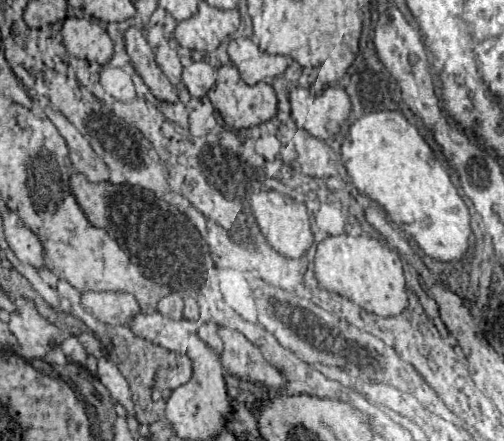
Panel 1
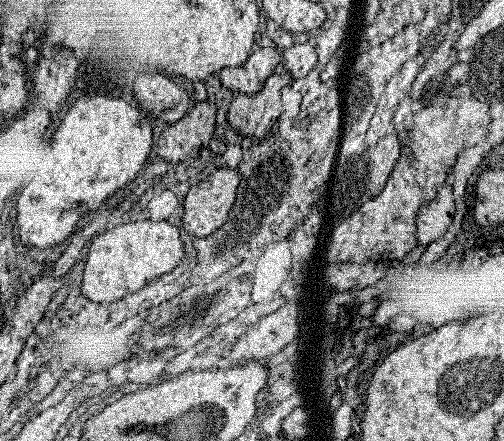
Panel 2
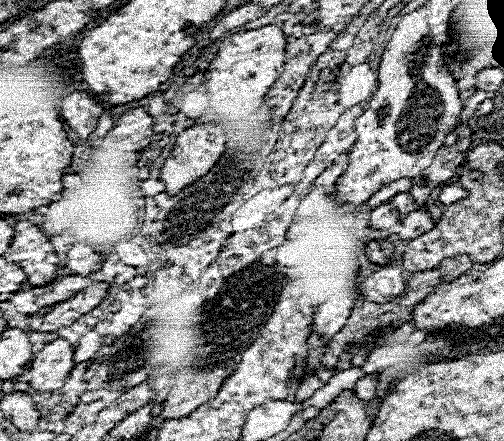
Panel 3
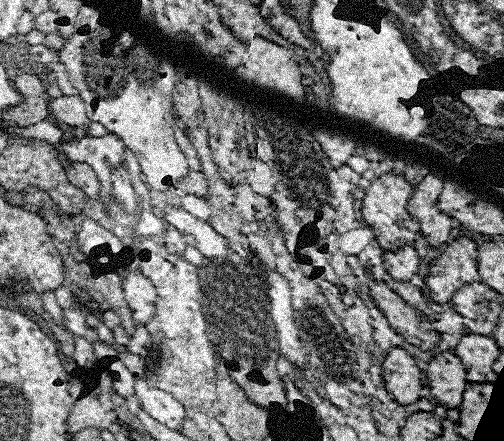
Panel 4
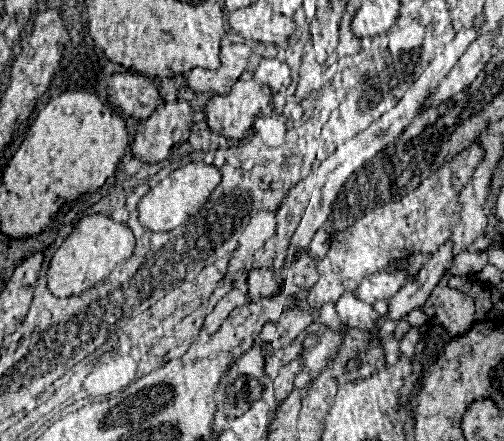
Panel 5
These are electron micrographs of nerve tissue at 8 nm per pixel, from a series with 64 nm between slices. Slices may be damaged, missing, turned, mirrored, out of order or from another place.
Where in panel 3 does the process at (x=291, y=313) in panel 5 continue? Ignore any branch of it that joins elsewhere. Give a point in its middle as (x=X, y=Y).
(x=383, y=218)

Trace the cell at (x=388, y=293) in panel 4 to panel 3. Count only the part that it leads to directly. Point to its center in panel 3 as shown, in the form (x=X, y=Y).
(x=46, y=319)

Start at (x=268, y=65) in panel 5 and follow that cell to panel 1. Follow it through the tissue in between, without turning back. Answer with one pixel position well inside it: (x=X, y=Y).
(x=197, y=77)

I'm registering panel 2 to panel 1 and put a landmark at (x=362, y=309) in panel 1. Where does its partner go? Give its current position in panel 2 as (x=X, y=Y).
(x=133, y=294)

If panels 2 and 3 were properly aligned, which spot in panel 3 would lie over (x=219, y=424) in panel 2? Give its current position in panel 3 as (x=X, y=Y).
(x=416, y=146)

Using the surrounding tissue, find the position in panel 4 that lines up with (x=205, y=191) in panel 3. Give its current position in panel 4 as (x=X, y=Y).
(x=305, y=153)

